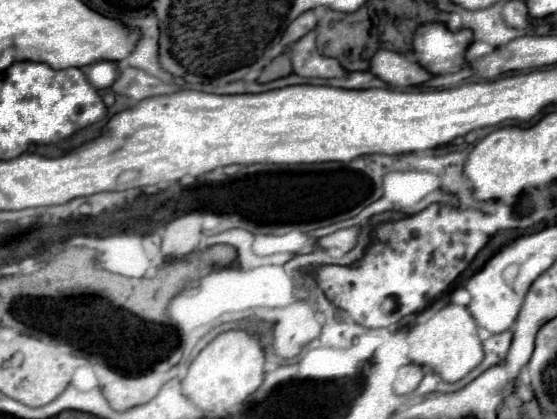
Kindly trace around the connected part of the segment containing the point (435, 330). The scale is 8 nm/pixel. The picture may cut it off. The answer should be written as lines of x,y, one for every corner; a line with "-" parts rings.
448,304
444,308
435,310
431,308
429,307
420,313
414,314
417,315
420,322
426,324
416,324
408,332
408,344
410,344
408,358
414,364
432,368
446,382
458,382
470,370
474,370
484,358
482,344
480,344
480,338
478,338
478,324
476,324
476,320
472,318
472,314
468,312
466,306

